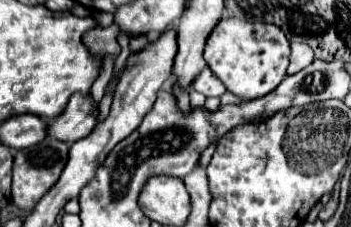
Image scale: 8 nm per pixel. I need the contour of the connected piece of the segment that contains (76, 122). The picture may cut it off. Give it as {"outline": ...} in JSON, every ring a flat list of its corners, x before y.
{"outline":[[71,96,69,104,55,120,47,120,47,136,73,144,91,134,95,128,97,108,91,104,91,96]]}

